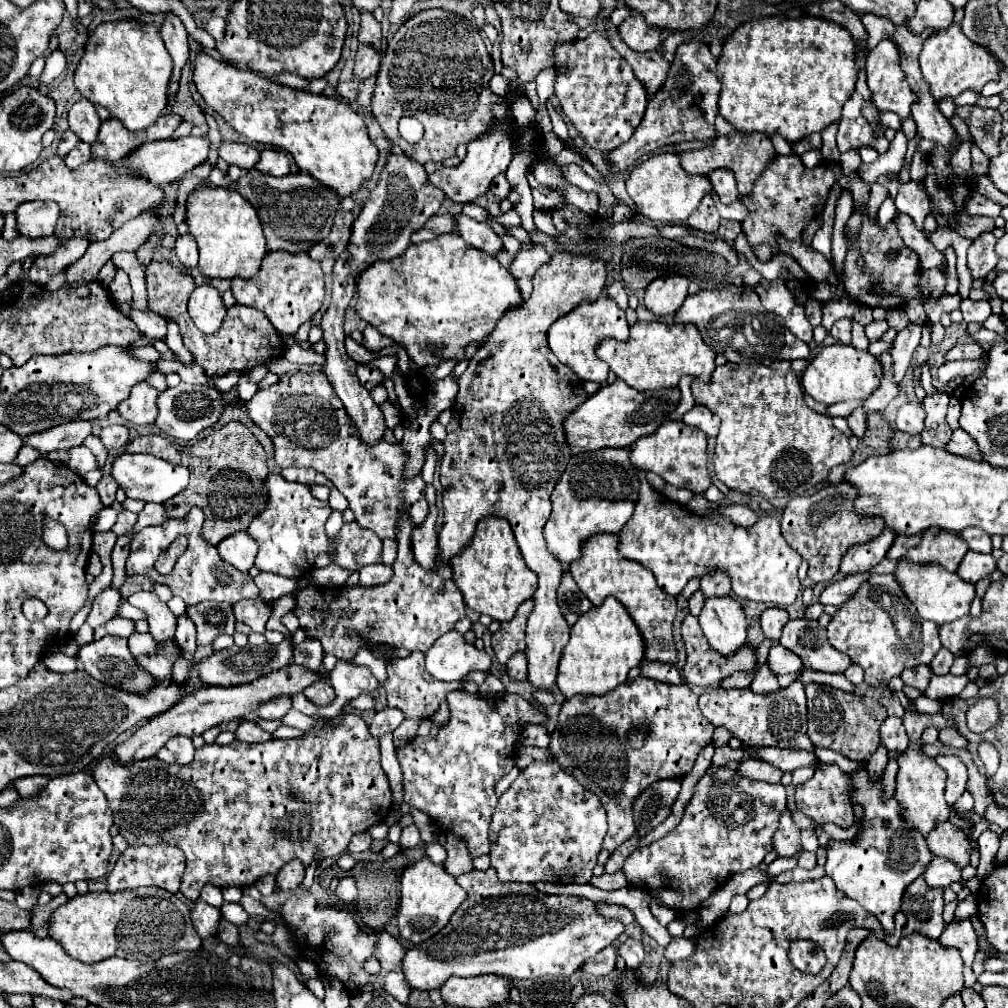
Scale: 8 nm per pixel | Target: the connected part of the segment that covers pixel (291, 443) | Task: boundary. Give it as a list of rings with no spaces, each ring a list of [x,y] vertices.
[[[269,372],[265,377],[265,387],[259,388],[247,402],[247,412],[249,418],[273,440],[275,462],[281,468],[315,468],[325,474],[347,498],[357,524],[373,530],[379,538],[395,538],[399,506],[409,510],[415,524],[425,520],[429,506],[421,474],[413,480],[401,478],[407,462],[403,446],[387,442],[375,446],[363,444],[325,372],[295,372],[279,377]]]

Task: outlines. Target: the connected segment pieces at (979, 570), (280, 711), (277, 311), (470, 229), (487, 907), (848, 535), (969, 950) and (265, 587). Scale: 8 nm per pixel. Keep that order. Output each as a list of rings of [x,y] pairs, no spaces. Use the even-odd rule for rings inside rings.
[[[969,550],[969,552],[965,554],[965,558],[961,560],[957,574],[959,574],[965,582],[975,584],[975,582],[979,582],[981,578],[991,576],[991,574],[995,572],[995,568],[997,568],[997,562],[995,562],[995,558],[993,558],[991,554],[977,554],[977,552],[971,552],[971,550]]]
[[[277,696],[277,700],[269,700],[269,704],[261,704],[257,708],[257,716],[265,720],[281,720],[291,708],[291,698],[289,696]]]
[[[269,250],[265,254],[265,260],[261,262],[261,268],[253,280],[231,280],[231,292],[237,300],[237,304],[257,308],[265,312],[265,316],[271,320],[273,328],[281,334],[295,334],[297,328],[319,312],[323,298],[325,298],[325,278],[321,270],[321,262],[315,262],[309,258],[307,252],[273,252]]]
[[[459,214],[457,216],[457,232],[463,236],[465,242],[469,242],[471,246],[475,246],[477,250],[481,250],[489,256],[497,256],[499,252],[503,252],[501,238],[485,222],[477,222],[473,218]]]
[[[493,868],[461,874],[459,886],[465,888],[467,900],[455,910],[451,922],[421,946],[407,950],[403,958],[405,982],[415,990],[435,990],[449,976],[495,974],[509,980],[571,976],[585,960],[609,946],[625,924],[635,922],[625,906],[601,906],[599,912],[609,916],[605,918],[589,898],[543,894],[533,884],[501,882]]]
[[[843,480],[839,484],[825,486],[813,496],[793,498],[783,510],[783,538],[809,564],[809,578],[813,582],[833,580],[833,576],[839,572],[839,564],[845,552],[853,544],[863,544],[877,538],[885,528],[885,522],[879,516],[857,516],[857,512],[853,512],[853,496],[857,496],[857,490],[853,488],[853,484],[845,484]]]
[[[969,920],[965,922],[959,922],[959,924],[949,924],[945,928],[945,932],[941,934],[941,940],[939,940],[945,948],[957,948],[965,960],[967,966],[973,964],[973,958],[979,950],[977,946],[977,934],[971,926]]]
[[[261,572],[259,576],[255,576],[255,584],[257,584],[259,592],[261,592],[261,598],[265,598],[265,600],[277,600],[279,596],[291,594],[299,586],[299,578],[297,580],[289,580],[285,576]]]

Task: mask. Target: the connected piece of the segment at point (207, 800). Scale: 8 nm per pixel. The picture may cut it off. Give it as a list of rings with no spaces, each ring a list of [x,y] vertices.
[[[337,714],[333,718],[321,718],[327,720],[331,724],[329,730],[317,730],[317,732],[305,732],[301,738],[293,738],[293,740],[269,740],[263,744],[247,744],[247,742],[231,742],[227,746],[217,746],[217,744],[205,744],[203,748],[199,748],[195,752],[195,760],[189,766],[169,766],[159,762],[155,756],[151,756],[149,760],[139,760],[137,764],[117,764],[113,750],[109,754],[105,754],[93,768],[93,780],[97,782],[97,786],[103,790],[103,794],[109,800],[109,808],[113,810],[113,822],[119,826],[121,836],[127,840],[129,846],[155,846],[155,844],[171,844],[171,846],[179,846],[185,844],[186,870],[181,881],[180,892],[191,902],[199,900],[199,892],[205,884],[213,884],[213,886],[251,886],[255,884],[259,878],[263,878],[265,874],[277,874],[289,860],[301,860],[301,864],[305,864],[305,868],[315,860],[323,860],[323,858],[331,858],[331,856],[341,856],[347,850],[347,844],[351,840],[353,834],[357,832],[365,832],[369,830],[373,824],[383,822],[393,806],[393,798],[391,798],[391,788],[389,788],[389,780],[379,764],[379,740],[375,736],[371,736],[369,732],[369,724],[363,720],[361,714]]]

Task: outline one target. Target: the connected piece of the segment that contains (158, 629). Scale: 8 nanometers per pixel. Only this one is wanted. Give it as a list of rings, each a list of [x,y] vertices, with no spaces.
[[[135,592],[127,600],[131,606],[137,606],[137,608],[147,612],[147,622],[151,628],[149,634],[153,636],[157,646],[173,640],[175,628],[177,628],[177,618],[167,608],[167,604],[159,602],[159,598],[153,592]]]

